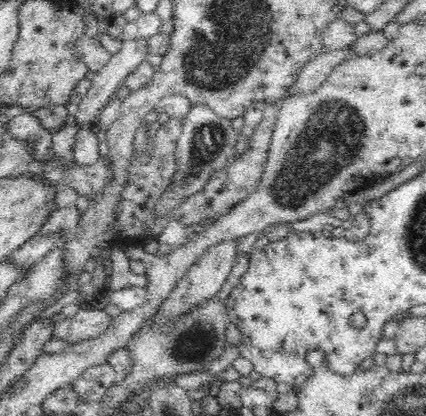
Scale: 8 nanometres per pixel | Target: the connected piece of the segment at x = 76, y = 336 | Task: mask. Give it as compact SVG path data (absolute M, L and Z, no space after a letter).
M85 305L72 318L66 318L53 326L53 338L78 343L103 334L111 326L112 317L103 308L88 309Z

